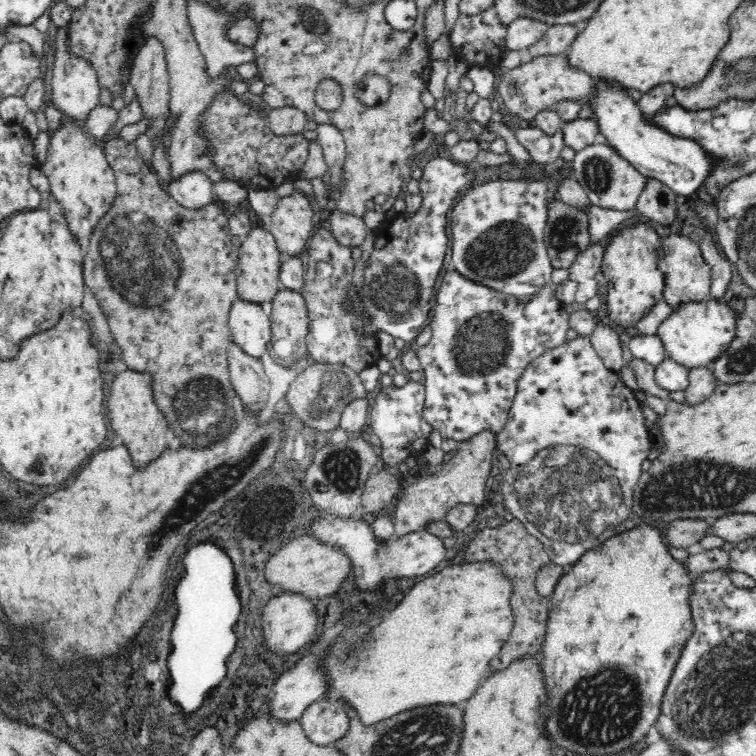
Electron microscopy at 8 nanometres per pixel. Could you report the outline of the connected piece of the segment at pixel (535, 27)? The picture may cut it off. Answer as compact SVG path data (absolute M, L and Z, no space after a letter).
M517 18L507 26L506 50L520 51L530 48L544 36L548 28L548 24L539 20Z

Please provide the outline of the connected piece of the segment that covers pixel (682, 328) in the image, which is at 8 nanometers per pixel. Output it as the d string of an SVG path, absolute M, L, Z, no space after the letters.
M708 300L687 302L676 307L670 316L660 323L657 335L665 350L665 356L686 368L706 367L730 346L735 337L738 314L725 302Z

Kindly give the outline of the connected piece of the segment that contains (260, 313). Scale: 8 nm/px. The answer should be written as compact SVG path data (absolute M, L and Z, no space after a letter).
M236 298L230 309L231 340L248 355L260 358L269 348L271 322L260 303Z

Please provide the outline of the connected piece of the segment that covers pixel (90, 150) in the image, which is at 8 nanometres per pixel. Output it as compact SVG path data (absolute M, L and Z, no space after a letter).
M64 117L60 126L49 136L42 170L50 182L51 200L61 204L74 237L80 242L90 240L94 227L105 216L117 193L116 177L106 161L104 149L86 135L78 121Z

